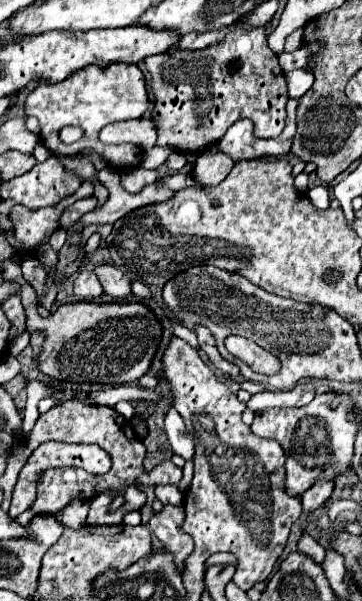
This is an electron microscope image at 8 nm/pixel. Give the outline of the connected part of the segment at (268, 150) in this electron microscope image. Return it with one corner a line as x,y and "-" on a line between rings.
297,100
287,102
287,124
281,136
261,140
253,136
253,122
251,120
237,120
227,134
219,140
219,152
229,154
233,160
253,160
259,156
281,156
291,150
291,140
295,134
295,108

